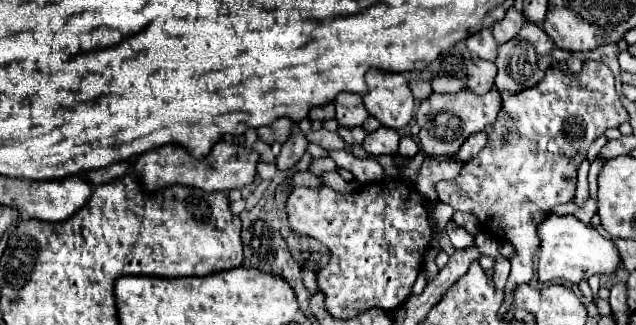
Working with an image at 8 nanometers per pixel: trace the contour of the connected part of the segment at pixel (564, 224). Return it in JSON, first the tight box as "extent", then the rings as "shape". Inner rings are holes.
{"extent":[536,216,620,284],"shape":[[[548,216],[536,228],[540,238],[540,254],[537,266],[538,279],[550,282],[554,278],[564,278],[572,284],[588,280],[594,274],[610,274],[620,264],[620,254],[610,238],[604,238],[596,228],[582,224],[574,216]]]}

